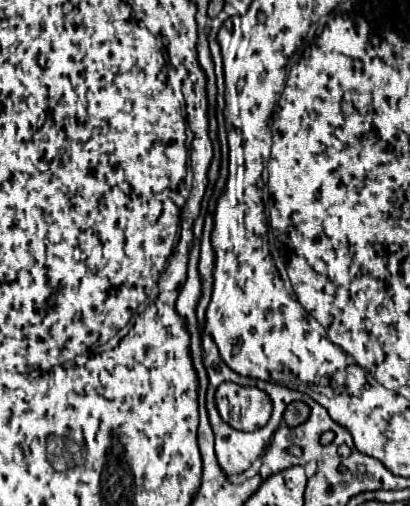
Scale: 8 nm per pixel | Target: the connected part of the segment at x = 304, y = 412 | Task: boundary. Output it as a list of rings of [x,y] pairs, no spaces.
[[[291,402],[283,414],[287,426],[299,426],[309,418],[309,406],[303,402]]]

